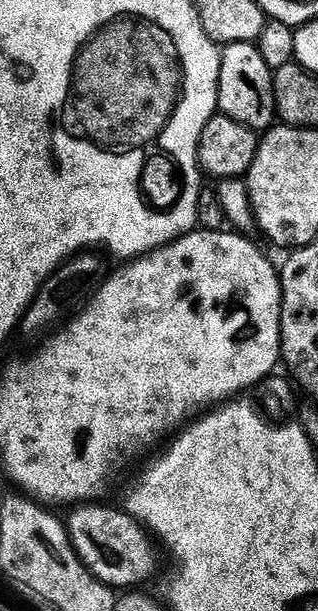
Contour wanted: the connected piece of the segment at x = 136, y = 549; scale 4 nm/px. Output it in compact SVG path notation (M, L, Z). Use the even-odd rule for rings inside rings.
M84 502L74 505L68 512L71 513L65 516L65 523L75 553L108 588L131 590L134 584L141 584L152 576L155 570L154 543L143 525L122 507L106 508L103 502Z

